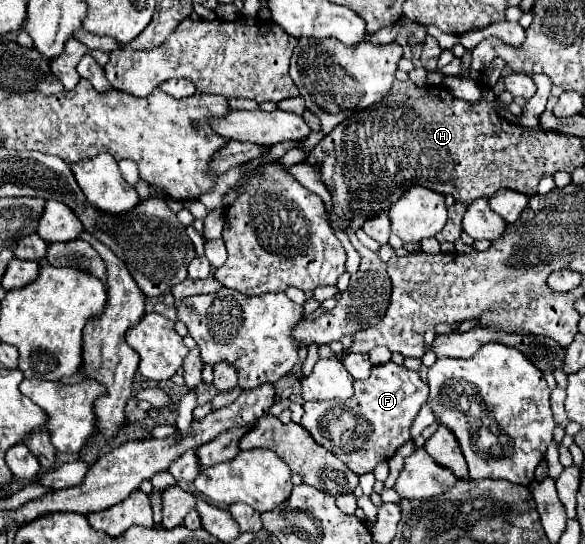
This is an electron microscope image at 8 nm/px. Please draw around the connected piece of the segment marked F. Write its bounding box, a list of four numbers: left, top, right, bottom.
[300,361,428,475]

